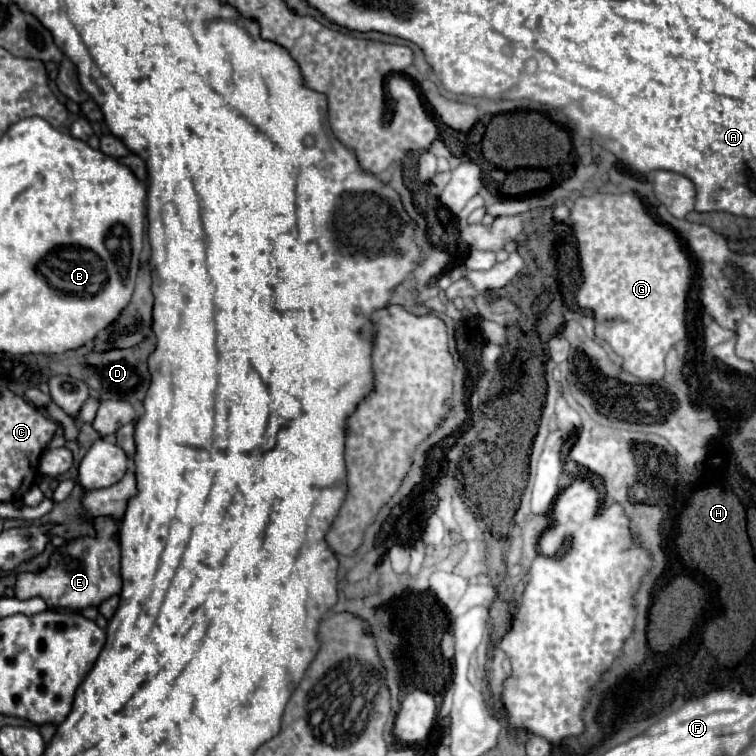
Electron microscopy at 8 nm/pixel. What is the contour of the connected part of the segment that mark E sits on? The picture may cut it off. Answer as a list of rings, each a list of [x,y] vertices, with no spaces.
[[[113,519],[95,521],[97,537],[83,537],[71,541],[67,547],[59,549],[61,555],[53,555],[47,569],[41,573],[21,573],[17,577],[15,595],[19,599],[41,597],[47,607],[63,607],[71,611],[81,611],[85,607],[99,607],[105,599],[121,593],[121,569],[119,569],[119,545],[113,541],[117,523]]]

